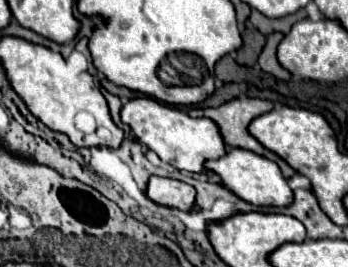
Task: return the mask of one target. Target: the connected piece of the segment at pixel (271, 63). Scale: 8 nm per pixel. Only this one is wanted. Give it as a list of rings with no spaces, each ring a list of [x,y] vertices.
[[[271,33],[267,37],[267,43],[263,47],[263,53],[259,55],[259,65],[263,71],[275,75],[277,79],[283,79],[283,81],[289,81],[291,79],[291,73],[287,69],[283,69],[277,61],[277,45],[281,43],[283,39],[283,33]]]

